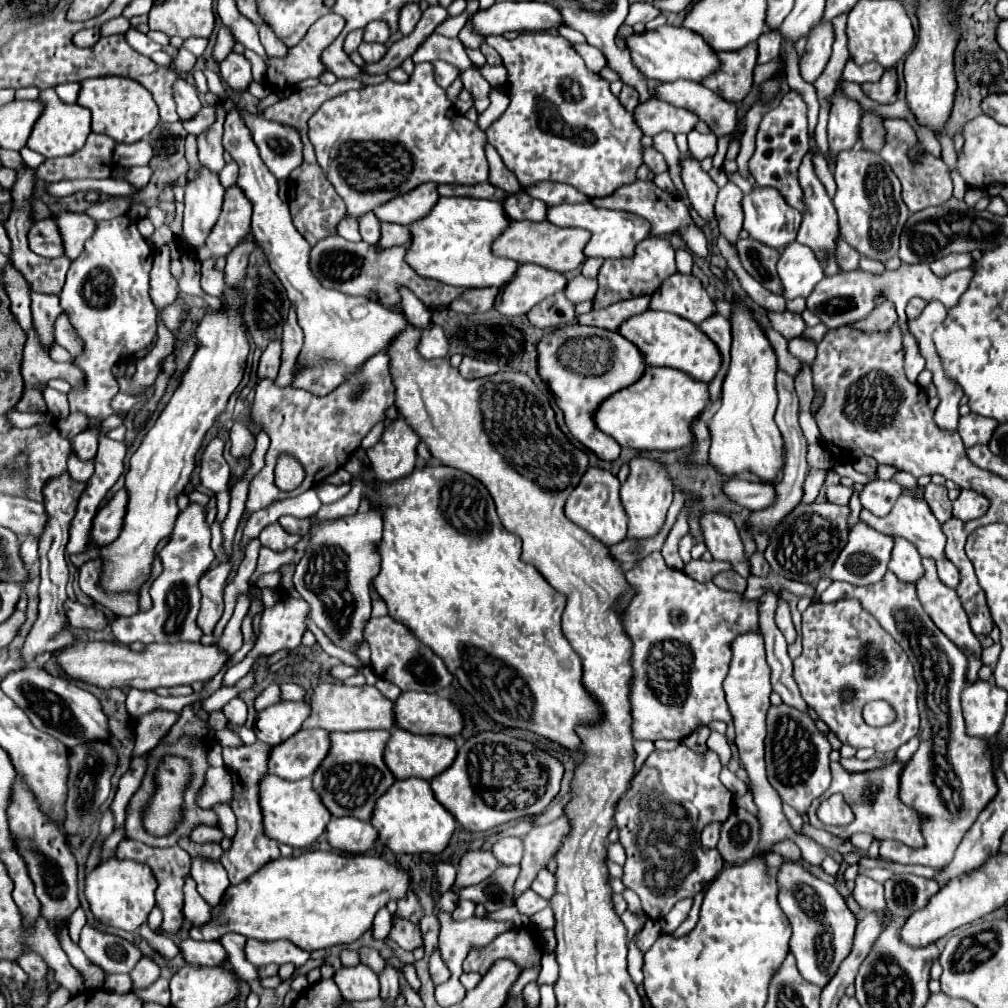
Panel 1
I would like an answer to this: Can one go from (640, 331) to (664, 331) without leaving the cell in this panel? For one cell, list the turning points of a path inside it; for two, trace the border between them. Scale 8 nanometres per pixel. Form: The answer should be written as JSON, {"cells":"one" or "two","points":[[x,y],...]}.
{"cells":"one","points":[[651,319]]}

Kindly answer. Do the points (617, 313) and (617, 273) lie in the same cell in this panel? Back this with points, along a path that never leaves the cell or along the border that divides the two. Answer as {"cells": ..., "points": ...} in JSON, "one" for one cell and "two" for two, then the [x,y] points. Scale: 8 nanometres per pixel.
{"cells":"two","points":[[593,309],[601,310],[616,304],[616,302],[631,300],[644,294],[651,295]]}

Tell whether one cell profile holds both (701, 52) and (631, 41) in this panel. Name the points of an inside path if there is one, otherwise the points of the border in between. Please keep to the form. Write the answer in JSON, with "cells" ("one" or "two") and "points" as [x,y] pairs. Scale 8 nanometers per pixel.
{"cells":"one","points":[[701,59],[661,53]]}

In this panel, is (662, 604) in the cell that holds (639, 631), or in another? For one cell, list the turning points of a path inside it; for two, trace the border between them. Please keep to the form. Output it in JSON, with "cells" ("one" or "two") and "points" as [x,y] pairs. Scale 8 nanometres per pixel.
{"cells":"one","points":[[655,602]]}

